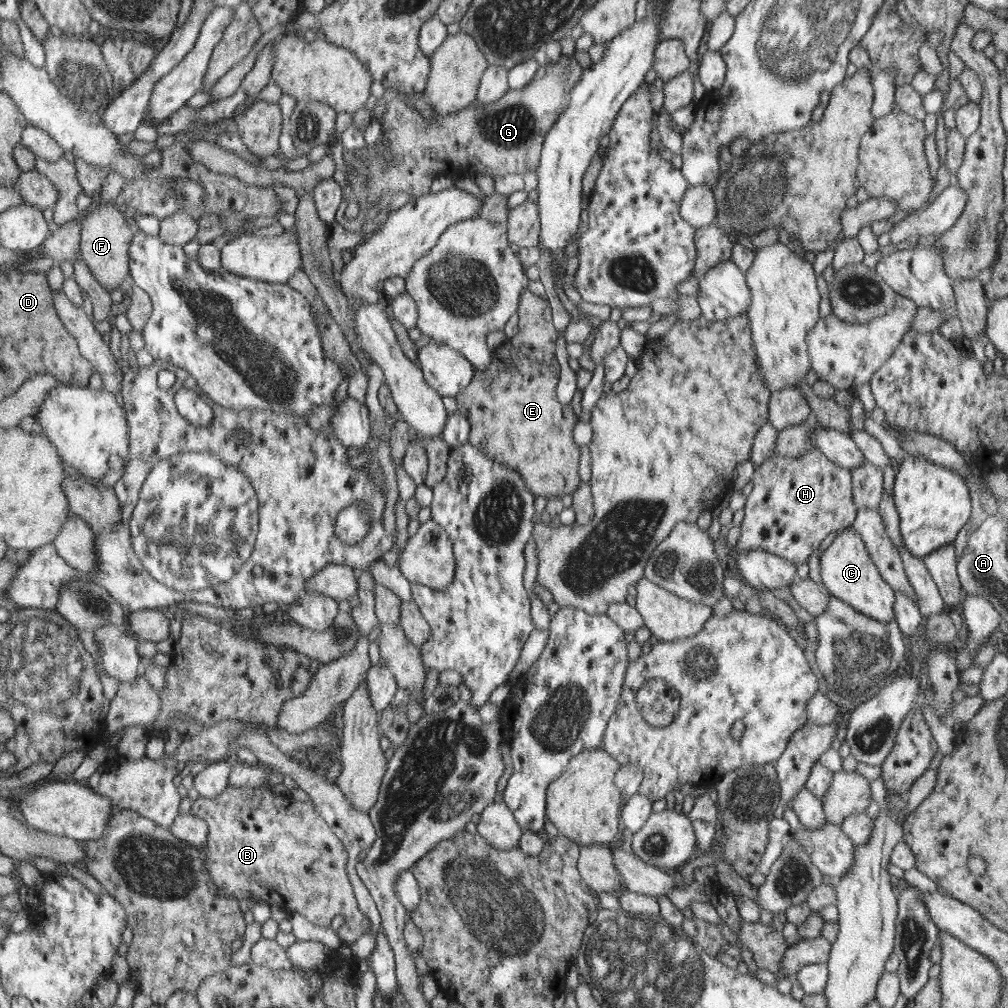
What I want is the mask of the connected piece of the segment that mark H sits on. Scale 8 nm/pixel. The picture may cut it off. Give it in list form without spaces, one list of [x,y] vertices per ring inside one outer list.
[[[810,450],[796,458],[777,457],[773,454],[754,469],[751,480],[753,486],[746,496],[736,554],[749,549],[763,549],[795,566],[803,564],[825,536],[836,530],[847,529],[855,518],[849,469],[835,465],[818,451]]]

